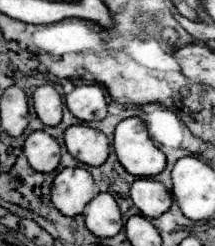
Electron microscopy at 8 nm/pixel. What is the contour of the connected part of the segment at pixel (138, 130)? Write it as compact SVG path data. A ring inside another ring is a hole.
M139 117L123 119L113 137L119 163L135 177L155 177L165 169L163 151L151 141L145 123Z

